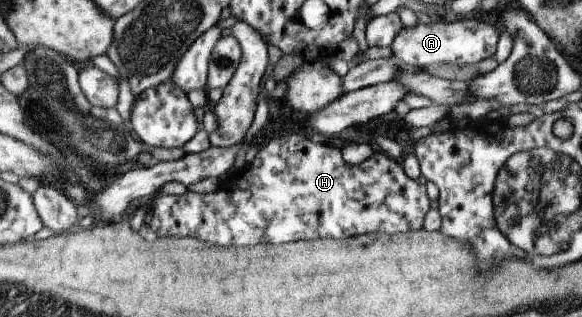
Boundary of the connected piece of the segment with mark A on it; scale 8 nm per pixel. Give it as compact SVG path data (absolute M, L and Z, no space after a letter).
M473 17L462 21L448 18L442 22L420 20L410 28L401 27L392 39L390 48L392 56L417 67L442 63L462 67L483 58L493 57L498 35L492 24L483 24Z

